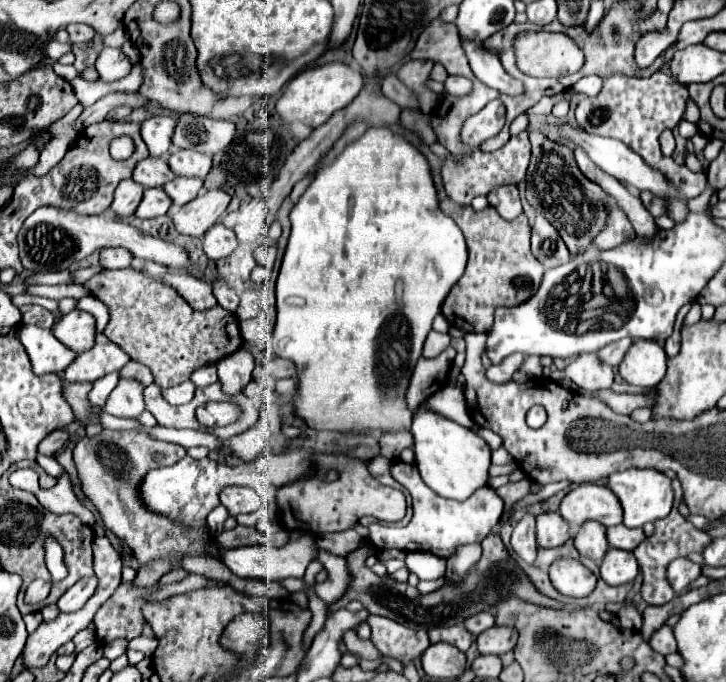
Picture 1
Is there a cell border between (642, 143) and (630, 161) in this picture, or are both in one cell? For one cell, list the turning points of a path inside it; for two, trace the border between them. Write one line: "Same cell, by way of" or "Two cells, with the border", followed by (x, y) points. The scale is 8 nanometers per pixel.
Two cells, with the border (585, 131), (596, 136), (615, 138), (627, 144), (648, 164), (653, 165), (662, 174), (668, 176), (678, 189)

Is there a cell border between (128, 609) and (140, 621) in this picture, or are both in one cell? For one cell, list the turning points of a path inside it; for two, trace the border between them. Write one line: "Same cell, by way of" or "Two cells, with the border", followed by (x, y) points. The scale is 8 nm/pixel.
Same cell, by way of (134, 616)

